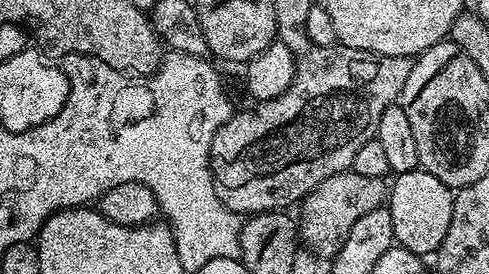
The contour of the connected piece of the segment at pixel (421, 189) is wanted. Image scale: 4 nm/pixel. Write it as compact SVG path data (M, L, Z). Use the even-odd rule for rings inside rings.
M417 169L396 175L391 180L390 194L386 199L388 212L394 221L396 243L421 257L435 253L446 237L446 229L450 229L453 198L453 188L438 181L438 177L426 170Z

